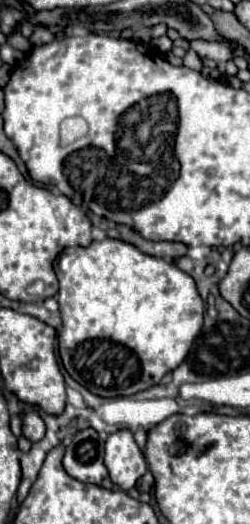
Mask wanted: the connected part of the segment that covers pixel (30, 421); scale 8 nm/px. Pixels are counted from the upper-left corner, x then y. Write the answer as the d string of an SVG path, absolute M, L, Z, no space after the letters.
M35 411L23 415L23 421L21 421L21 423L23 423L23 435L25 435L31 443L41 441L41 439L45 437L45 423L43 423L43 419L41 419Z

